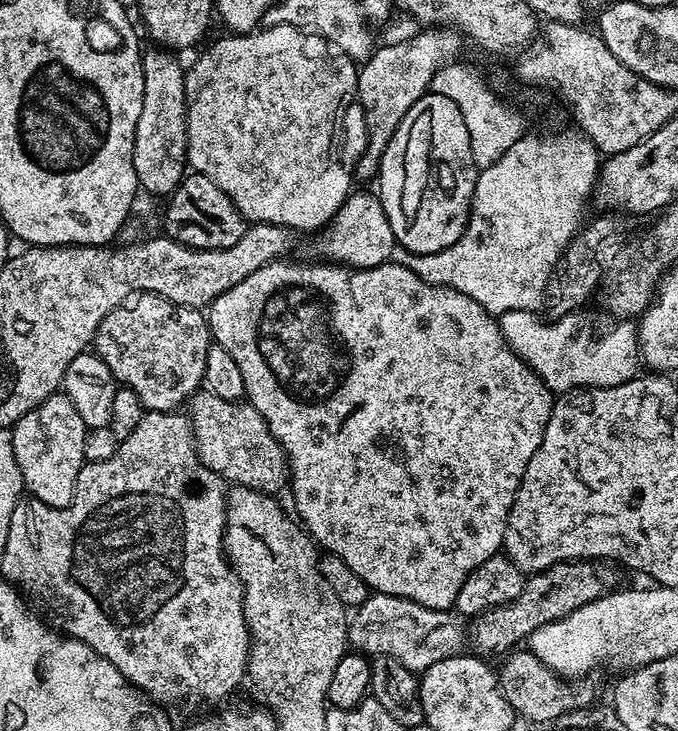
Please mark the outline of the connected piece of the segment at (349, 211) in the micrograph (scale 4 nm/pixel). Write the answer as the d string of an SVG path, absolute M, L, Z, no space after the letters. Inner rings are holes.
M353 191L344 200L334 218L329 224L319 229L320 252L325 261L343 264L349 268L377 268L380 264L389 263L393 259L394 253L398 247L394 238L394 230L390 230L390 218L386 218L386 210L382 206L379 195L368 192Z

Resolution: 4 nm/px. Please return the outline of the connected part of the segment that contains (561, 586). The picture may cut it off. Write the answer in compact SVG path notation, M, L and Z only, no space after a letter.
M593 558L556 564L545 572L531 573L525 579L524 589L518 598L471 617L470 644L484 658L493 658L492 656L498 656L502 652L511 653L517 646L523 645L528 635L538 630L538 626L544 626L546 622L554 622L558 618L566 618L566 614L574 614L574 610L613 591L617 584L616 572L612 568L615 567L611 563Z

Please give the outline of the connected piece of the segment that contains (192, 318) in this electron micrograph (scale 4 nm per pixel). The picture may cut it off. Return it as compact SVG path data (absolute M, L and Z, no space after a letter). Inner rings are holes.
M138 292L128 296L96 331L94 352L109 367L117 385L134 390L145 410L171 412L201 391L206 374L206 350L214 343L205 313L159 296Z

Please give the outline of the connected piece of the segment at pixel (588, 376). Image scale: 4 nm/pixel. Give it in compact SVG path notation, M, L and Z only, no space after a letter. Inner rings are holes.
M510 310L499 313L500 333L522 358L524 365L545 384L553 394L571 392L573 388L609 388L636 379L642 364L638 359L638 328L632 322L616 322L609 332L595 340L592 324L580 312L562 318L539 320L536 312Z

